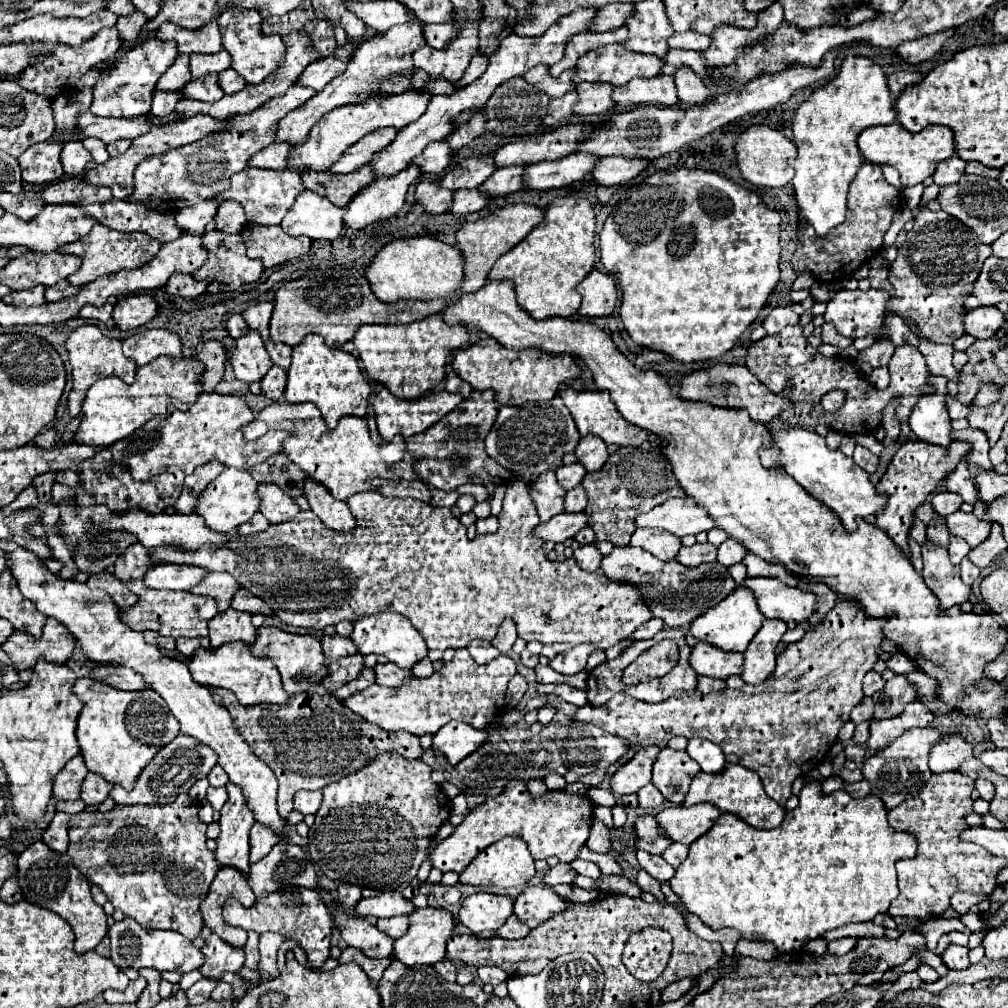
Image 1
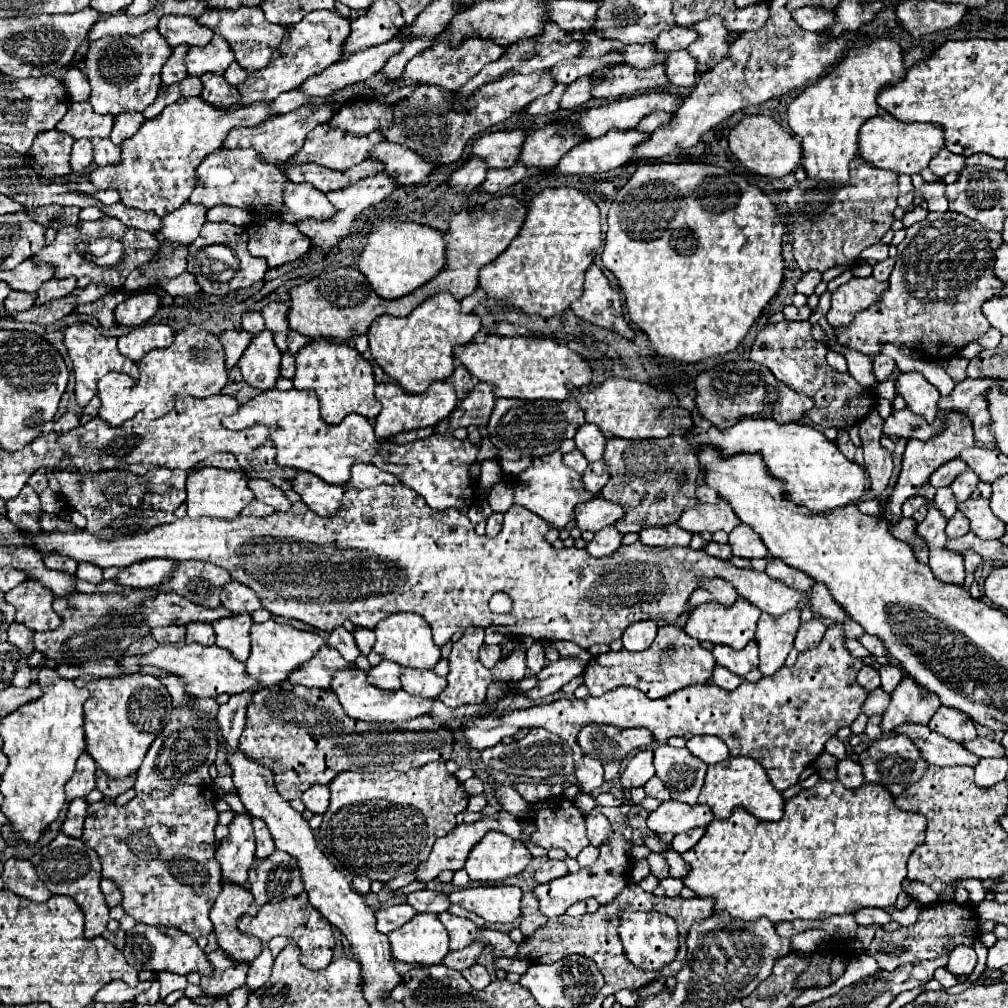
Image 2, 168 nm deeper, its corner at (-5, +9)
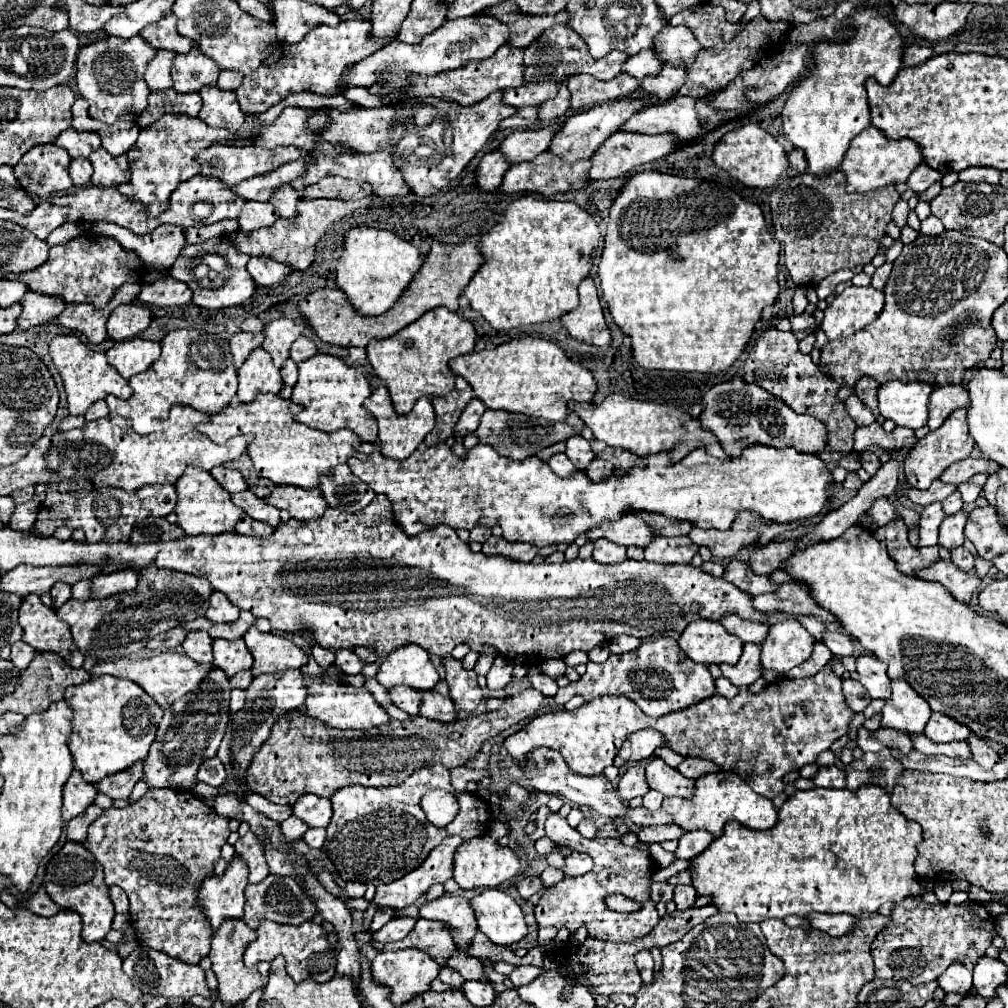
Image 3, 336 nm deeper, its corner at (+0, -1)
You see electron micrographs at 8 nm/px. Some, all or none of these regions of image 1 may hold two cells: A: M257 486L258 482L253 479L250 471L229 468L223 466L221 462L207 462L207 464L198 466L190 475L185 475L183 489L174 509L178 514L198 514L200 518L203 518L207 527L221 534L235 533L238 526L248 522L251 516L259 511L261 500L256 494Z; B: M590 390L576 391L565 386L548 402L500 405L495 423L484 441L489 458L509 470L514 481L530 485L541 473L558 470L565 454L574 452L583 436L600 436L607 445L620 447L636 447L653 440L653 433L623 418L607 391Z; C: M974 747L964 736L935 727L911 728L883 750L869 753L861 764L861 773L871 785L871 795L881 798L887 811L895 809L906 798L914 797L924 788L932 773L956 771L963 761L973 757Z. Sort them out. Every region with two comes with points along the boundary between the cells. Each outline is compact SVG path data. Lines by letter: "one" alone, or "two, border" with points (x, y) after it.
A: two, border (226, 469), (223, 469), (202, 490), (195, 502), (194, 512)
B: two, border (558, 394), (570, 415), (581, 436)
C: two, border (948, 731), (930, 748), (928, 768), (932, 772)

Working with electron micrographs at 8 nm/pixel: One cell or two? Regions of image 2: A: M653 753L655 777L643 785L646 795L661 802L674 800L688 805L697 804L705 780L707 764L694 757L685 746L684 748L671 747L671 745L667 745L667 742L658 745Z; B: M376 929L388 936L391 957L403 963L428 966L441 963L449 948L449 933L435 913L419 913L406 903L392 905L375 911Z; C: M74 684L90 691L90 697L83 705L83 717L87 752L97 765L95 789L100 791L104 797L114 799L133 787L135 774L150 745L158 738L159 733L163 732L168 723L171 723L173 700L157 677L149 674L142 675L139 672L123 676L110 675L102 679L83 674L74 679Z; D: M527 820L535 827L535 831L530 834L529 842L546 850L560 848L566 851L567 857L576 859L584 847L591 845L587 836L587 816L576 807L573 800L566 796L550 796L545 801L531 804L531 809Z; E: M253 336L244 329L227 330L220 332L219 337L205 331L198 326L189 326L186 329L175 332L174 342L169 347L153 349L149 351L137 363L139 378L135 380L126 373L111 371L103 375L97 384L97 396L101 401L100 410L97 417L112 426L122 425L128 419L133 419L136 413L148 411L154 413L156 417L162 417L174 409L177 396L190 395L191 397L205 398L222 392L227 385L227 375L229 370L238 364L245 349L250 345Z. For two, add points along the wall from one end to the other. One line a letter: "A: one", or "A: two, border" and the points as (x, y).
A: two, border (655, 776), (663, 783), (671, 799)
B: two, border (417, 912), (410, 920), (387, 935)
C: two, border (97, 768), (115, 778), (134, 774)
D: one
E: two, border (219, 337), (218, 340), (224, 355), (224, 364), (228, 370)

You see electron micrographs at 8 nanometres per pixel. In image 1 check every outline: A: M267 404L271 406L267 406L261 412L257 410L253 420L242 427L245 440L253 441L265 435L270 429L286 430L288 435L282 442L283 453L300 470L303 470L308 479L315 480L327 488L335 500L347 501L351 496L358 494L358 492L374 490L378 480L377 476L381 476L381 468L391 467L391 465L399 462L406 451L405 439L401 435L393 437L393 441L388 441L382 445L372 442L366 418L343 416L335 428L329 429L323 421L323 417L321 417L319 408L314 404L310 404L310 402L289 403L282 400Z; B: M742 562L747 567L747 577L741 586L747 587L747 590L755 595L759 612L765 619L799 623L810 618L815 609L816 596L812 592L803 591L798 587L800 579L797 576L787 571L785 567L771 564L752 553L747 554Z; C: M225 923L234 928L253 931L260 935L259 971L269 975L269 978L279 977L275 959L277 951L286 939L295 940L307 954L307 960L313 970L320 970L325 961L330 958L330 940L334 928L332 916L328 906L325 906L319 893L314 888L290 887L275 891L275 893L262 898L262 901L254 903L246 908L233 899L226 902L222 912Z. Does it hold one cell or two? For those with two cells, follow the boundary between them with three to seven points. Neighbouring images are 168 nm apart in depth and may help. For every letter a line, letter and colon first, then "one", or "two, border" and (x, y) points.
A: one
B: two, border (747, 577), (773, 577), (789, 586), (797, 587)
C: two, border (260, 935), (267, 931), (275, 931), (280, 933), (285, 939)

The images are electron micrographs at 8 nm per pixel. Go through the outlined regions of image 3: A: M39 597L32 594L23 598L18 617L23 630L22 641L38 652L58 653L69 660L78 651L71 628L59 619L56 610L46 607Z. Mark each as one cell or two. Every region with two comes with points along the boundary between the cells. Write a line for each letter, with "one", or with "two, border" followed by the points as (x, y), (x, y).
A: one

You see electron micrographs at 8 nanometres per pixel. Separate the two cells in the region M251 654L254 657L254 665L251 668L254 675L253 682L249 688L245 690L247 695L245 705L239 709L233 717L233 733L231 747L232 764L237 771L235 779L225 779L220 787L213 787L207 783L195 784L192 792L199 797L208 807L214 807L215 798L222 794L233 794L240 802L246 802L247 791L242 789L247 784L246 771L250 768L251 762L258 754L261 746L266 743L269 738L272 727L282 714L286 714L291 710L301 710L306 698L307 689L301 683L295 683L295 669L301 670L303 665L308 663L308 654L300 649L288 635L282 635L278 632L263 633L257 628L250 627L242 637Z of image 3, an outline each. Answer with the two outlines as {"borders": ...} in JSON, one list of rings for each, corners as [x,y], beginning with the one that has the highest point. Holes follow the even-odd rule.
{"borders":[[[[250,627],[242,637],[254,657],[251,668],[254,677],[279,674],[286,670],[301,670],[308,663],[308,654],[300,649],[288,635],[278,632],[263,633]]],[[[286,670],[279,674],[263,674],[254,677],[249,688],[245,690],[247,695],[245,705],[239,709],[233,717],[233,733],[231,747],[232,764],[237,771],[235,779],[225,779],[220,787],[213,787],[207,783],[195,784],[192,787],[192,792],[199,797],[208,807],[214,807],[215,798],[222,794],[233,794],[240,802],[246,802],[247,791],[242,789],[243,785],[247,784],[246,771],[250,768],[251,762],[254,762],[254,757],[258,754],[261,746],[266,743],[269,738],[272,727],[282,714],[286,714],[291,710],[301,710],[306,698],[307,689],[301,683],[295,683],[295,671]]]]}

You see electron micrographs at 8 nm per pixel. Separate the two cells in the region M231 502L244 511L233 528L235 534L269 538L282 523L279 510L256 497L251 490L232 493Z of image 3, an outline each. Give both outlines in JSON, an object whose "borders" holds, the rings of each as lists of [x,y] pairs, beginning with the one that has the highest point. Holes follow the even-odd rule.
{"borders":[[[[251,490],[232,493],[231,502],[235,506],[240,507],[240,510],[243,510],[244,514],[259,522],[267,523],[270,527],[276,528],[282,523],[279,517],[279,510],[265,503],[264,499],[256,497]]],[[[246,514],[239,517],[237,524],[233,528],[235,534],[257,538],[269,538],[274,531],[274,527],[270,527],[267,523],[252,519],[252,517],[249,517],[249,515]]]]}

